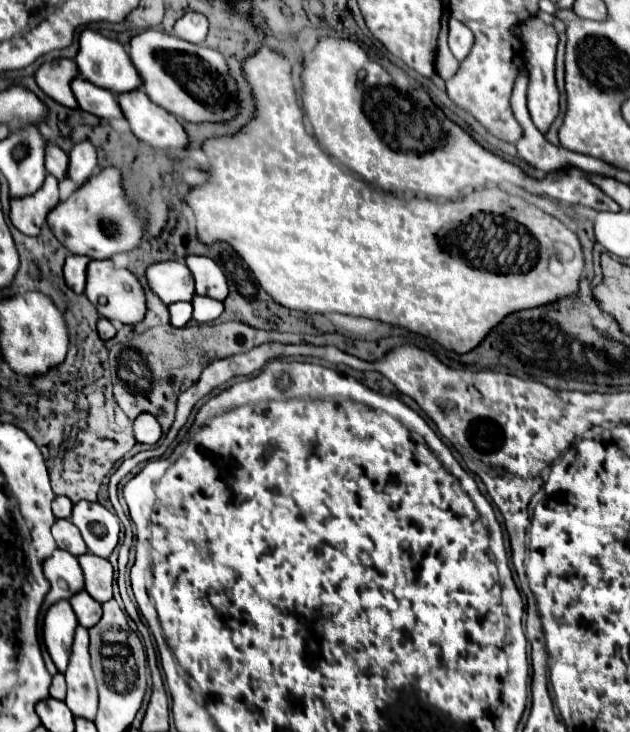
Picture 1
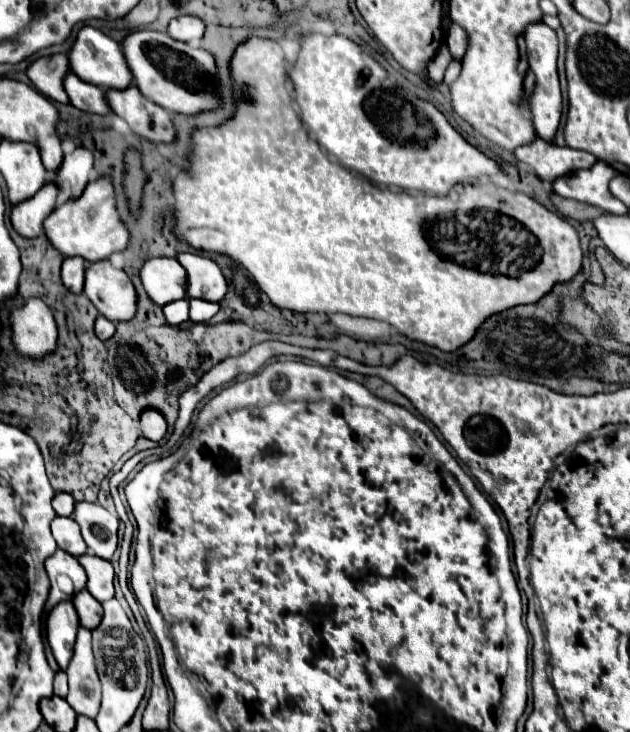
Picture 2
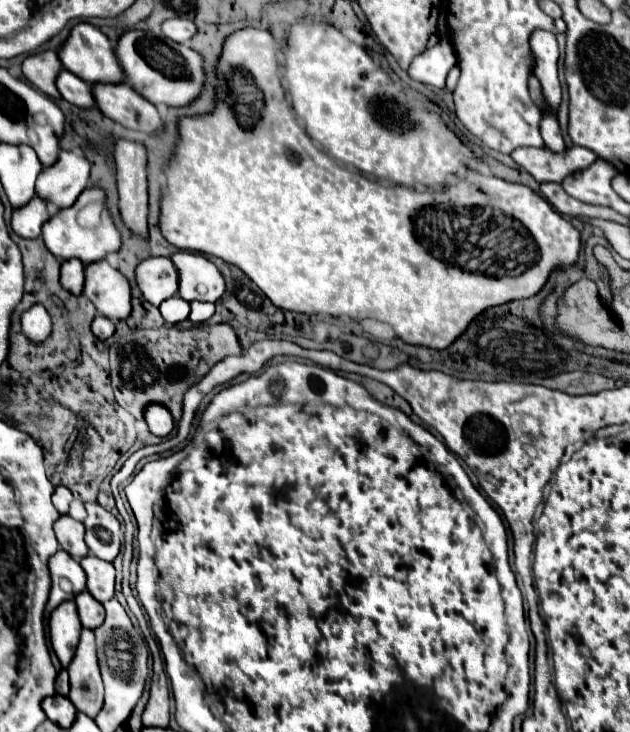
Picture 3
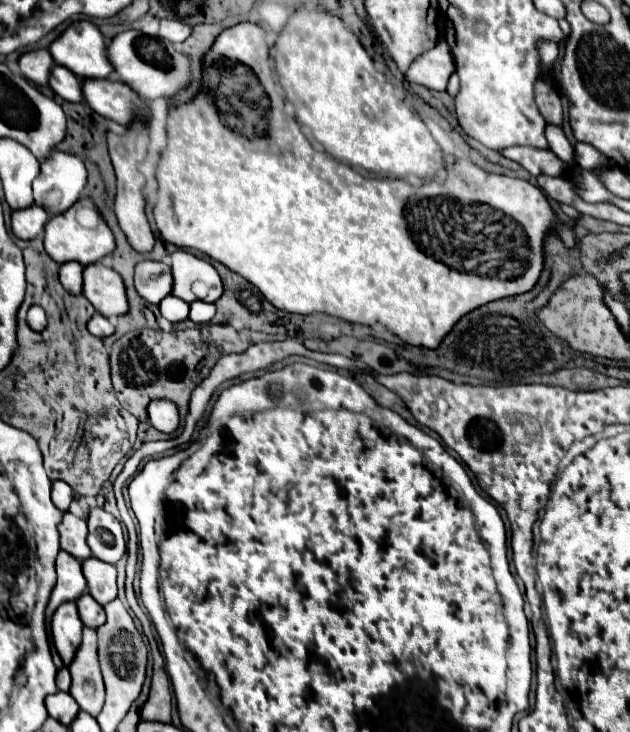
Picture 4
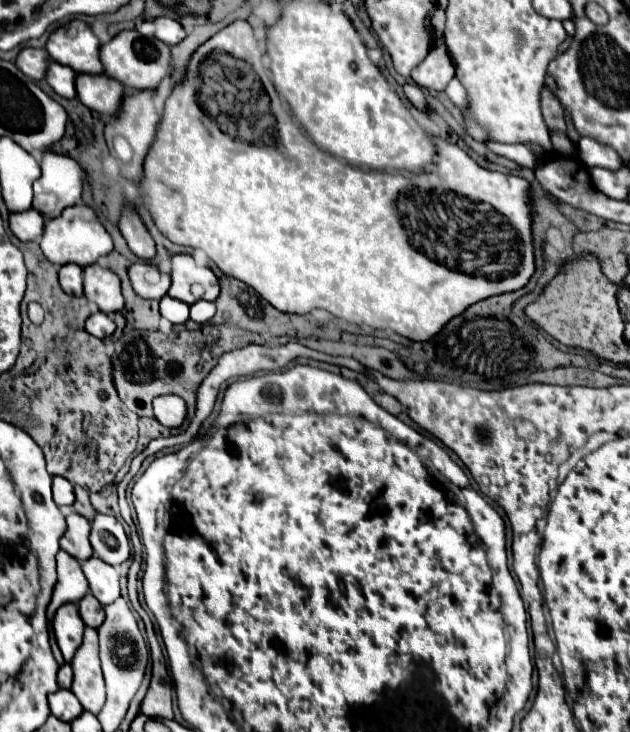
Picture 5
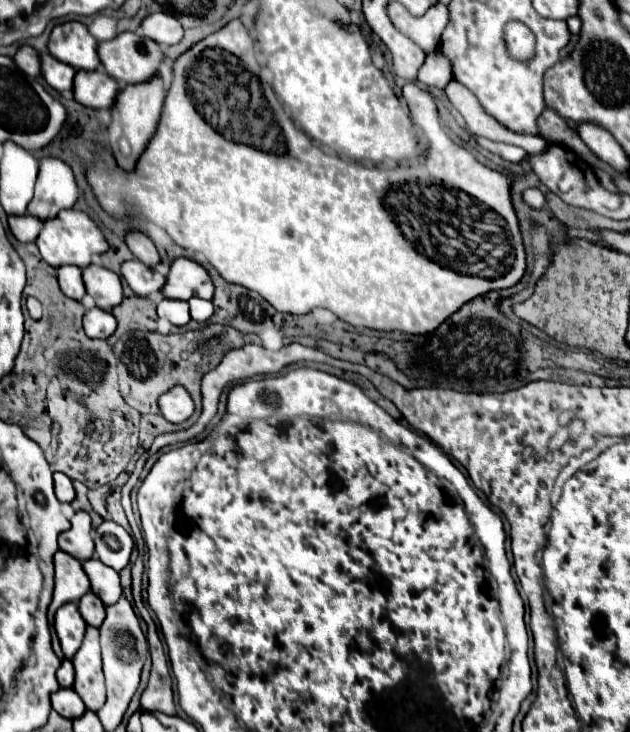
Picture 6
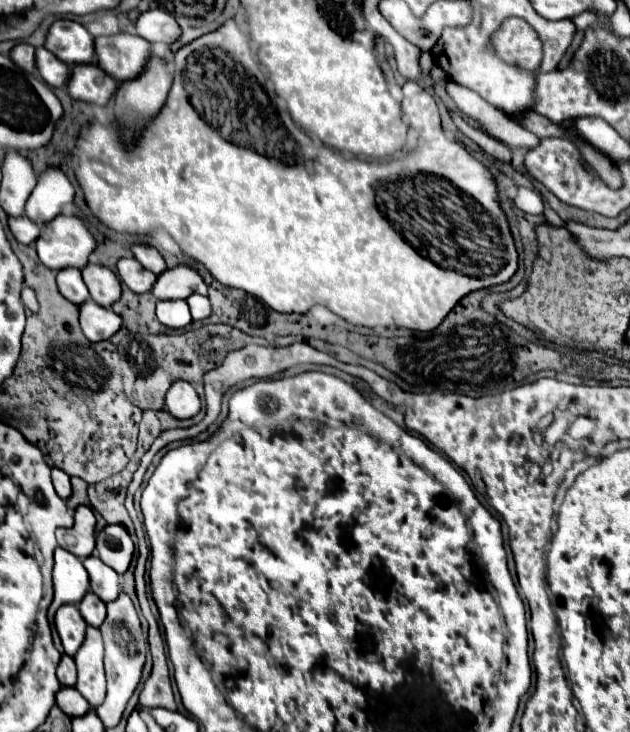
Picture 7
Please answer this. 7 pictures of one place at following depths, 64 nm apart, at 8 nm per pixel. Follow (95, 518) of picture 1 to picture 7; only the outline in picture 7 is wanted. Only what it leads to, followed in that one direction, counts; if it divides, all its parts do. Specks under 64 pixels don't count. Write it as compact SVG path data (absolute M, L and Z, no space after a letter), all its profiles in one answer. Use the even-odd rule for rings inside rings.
M106 526L96 534L96 550L98 558L122 576L130 566L134 544L122 526Z

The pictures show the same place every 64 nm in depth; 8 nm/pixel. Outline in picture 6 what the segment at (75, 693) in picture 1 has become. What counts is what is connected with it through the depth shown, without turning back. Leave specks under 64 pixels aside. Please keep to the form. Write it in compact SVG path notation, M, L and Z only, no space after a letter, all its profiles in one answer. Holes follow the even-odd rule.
M88 626L84 642L76 656L72 658L76 670L74 690L82 696L88 710L96 712L102 708L106 700L104 690L104 674L102 674L102 658L100 658L100 636L98 628Z

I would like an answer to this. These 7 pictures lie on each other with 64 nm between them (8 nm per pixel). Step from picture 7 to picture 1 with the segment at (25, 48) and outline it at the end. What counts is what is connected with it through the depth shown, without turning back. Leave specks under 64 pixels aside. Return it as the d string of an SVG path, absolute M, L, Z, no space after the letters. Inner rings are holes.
M56 58L56 60L42 62L42 66L34 74L34 80L46 96L50 96L62 106L76 108L78 104L70 92L70 80L76 78L76 74L78 74L78 68L74 60Z

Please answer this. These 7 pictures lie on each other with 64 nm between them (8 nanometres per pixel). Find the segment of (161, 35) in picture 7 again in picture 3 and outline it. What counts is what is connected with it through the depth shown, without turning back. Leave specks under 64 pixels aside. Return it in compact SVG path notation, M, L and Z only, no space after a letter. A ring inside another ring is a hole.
M172 18L162 24L162 34L174 42L186 44L196 32L194 32L194 22L186 18Z

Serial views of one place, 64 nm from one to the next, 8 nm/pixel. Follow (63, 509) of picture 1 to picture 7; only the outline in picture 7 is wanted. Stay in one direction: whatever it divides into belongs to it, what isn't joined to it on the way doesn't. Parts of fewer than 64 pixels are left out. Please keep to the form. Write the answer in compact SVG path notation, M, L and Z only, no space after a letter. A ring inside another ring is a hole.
M52 468L52 484L54 484L54 490L56 490L56 494L60 496L60 498L68 498L70 496L70 476L64 472L64 470L60 470L60 468Z

